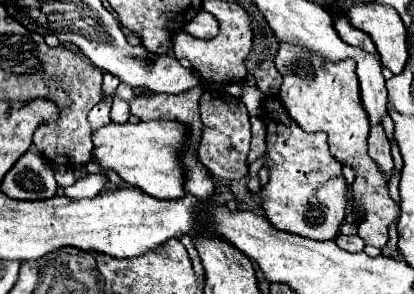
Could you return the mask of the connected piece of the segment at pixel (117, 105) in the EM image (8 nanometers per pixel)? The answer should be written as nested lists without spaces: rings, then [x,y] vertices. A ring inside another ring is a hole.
[[[113,95],[113,105],[111,105],[111,121],[115,121],[115,123],[125,123],[127,119],[129,119],[129,105],[123,101],[123,99],[119,99],[117,95]]]

